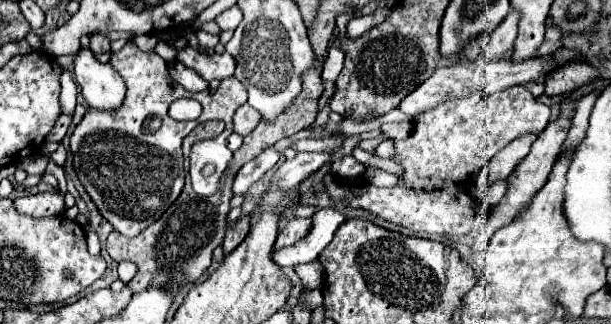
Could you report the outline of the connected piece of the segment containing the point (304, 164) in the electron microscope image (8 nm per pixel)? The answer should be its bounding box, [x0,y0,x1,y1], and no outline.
[272,151,330,189]

